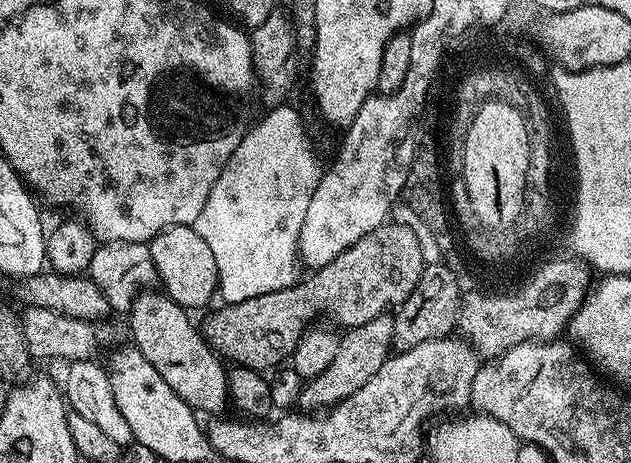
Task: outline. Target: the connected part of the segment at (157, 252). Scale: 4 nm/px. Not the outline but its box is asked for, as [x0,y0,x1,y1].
[149,225,219,312]

